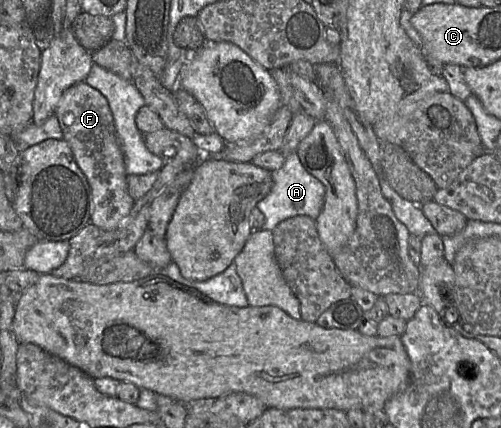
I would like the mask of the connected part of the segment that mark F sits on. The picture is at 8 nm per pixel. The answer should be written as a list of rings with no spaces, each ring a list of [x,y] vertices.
[[[82,81],[63,93],[55,114],[63,132],[63,139],[69,144],[91,189],[93,210],[90,224],[104,230],[117,228],[130,213],[135,200],[128,193],[124,157],[107,99]]]

